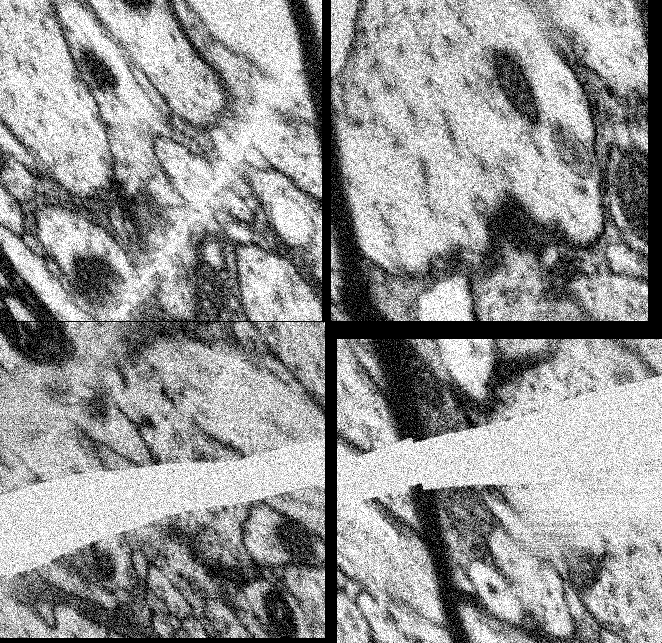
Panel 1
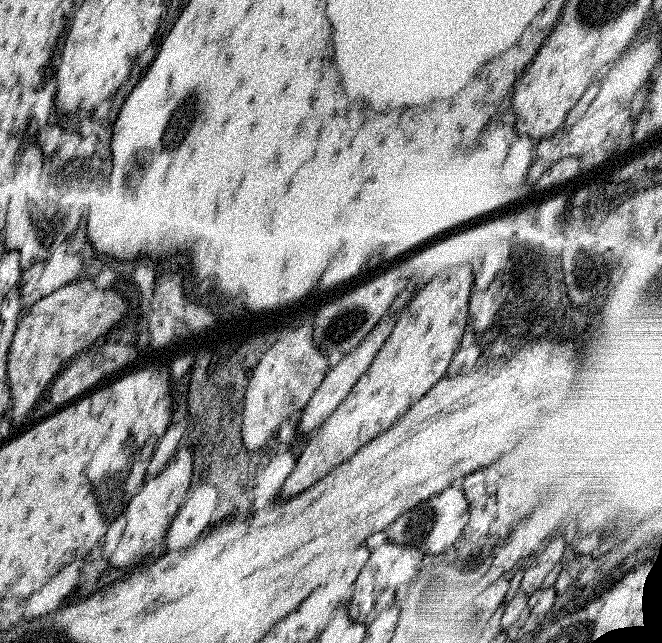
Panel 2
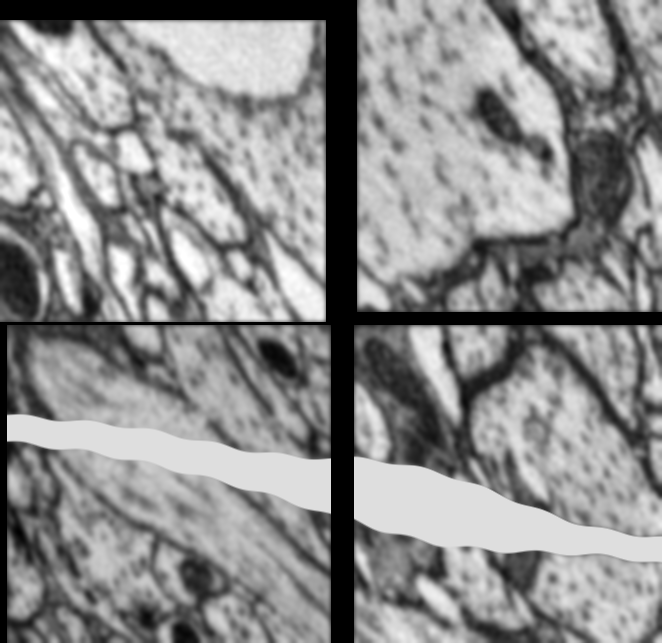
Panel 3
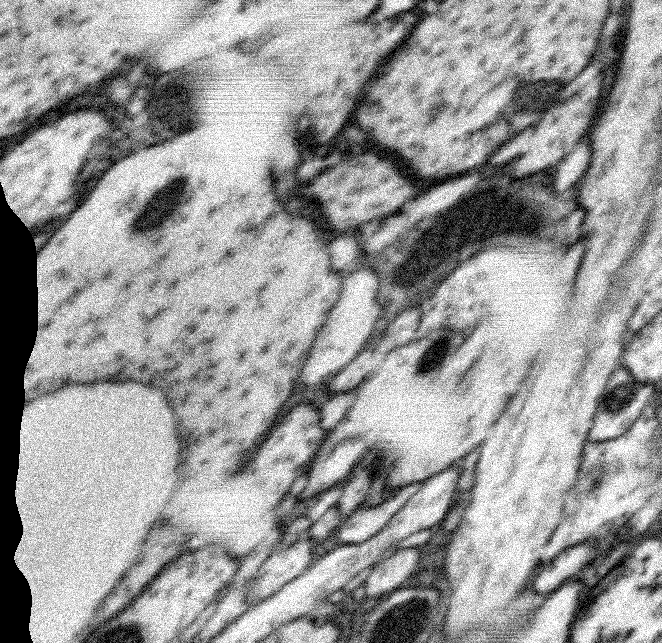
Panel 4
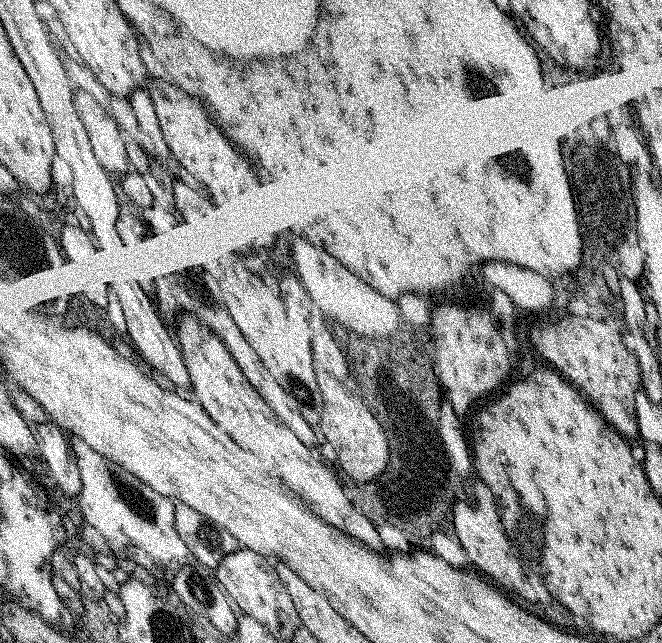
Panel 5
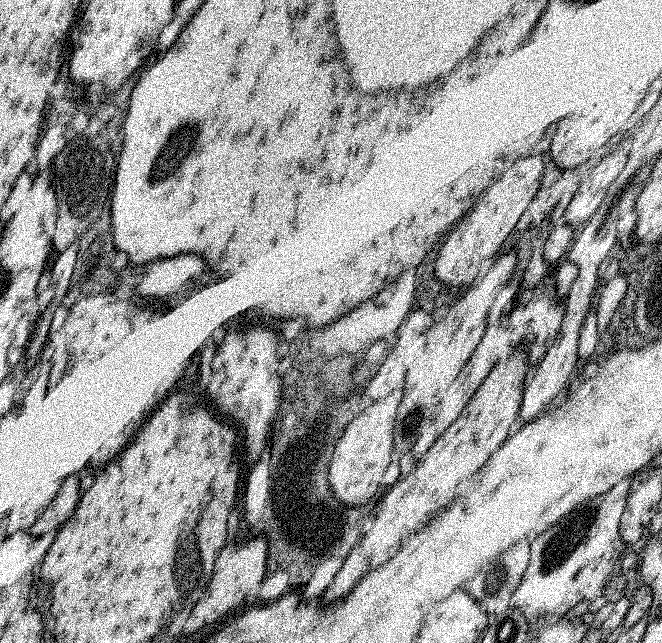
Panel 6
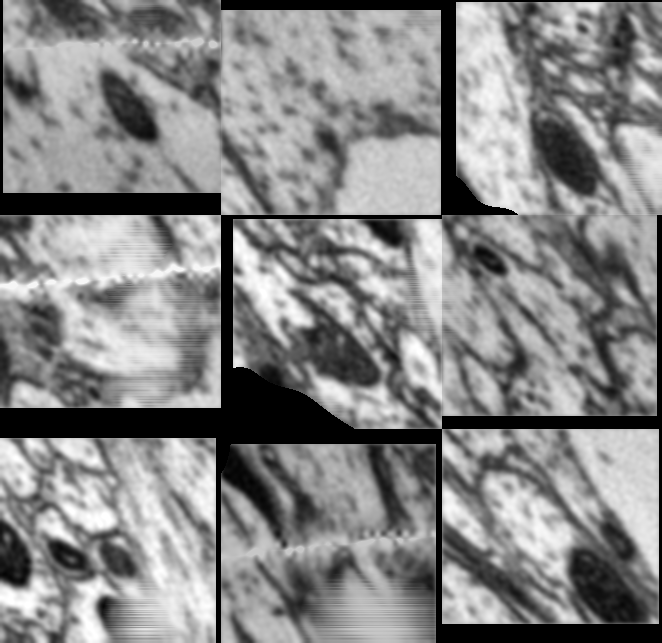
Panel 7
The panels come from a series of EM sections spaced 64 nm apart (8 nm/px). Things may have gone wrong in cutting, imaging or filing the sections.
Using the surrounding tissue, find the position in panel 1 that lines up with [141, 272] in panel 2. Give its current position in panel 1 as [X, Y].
[545, 254]

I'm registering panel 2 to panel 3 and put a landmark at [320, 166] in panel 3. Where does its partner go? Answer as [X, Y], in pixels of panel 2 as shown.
[331, 158]

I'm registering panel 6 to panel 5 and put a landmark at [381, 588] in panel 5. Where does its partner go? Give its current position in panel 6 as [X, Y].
[334, 631]

